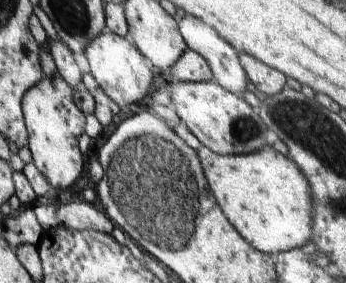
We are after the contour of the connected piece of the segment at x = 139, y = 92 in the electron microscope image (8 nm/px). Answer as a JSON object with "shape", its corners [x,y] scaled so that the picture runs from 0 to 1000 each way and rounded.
{"shape":[[[321,106],[303,110],[301,120],[280,124],[266,148],[254,152],[243,191],[257,219],[260,261],[315,350],[324,350],[344,378],[384,371],[384,364],[408,371],[413,343],[436,329],[431,307],[442,293],[442,251],[419,223],[396,163],[370,131],[350,131]]]}

